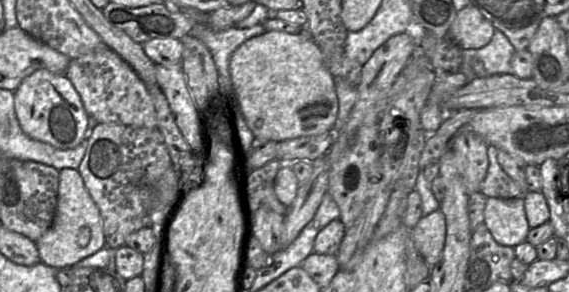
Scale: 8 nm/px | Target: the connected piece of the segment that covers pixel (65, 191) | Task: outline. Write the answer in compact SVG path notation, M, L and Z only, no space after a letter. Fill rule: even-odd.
M77 169L59 170L57 204L51 227L35 242L40 261L60 269L70 268L105 246L99 209Z

